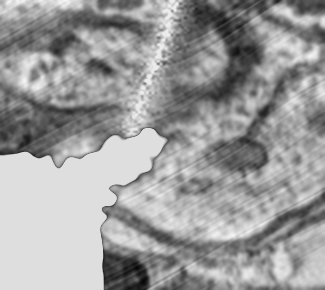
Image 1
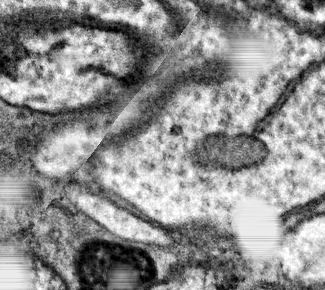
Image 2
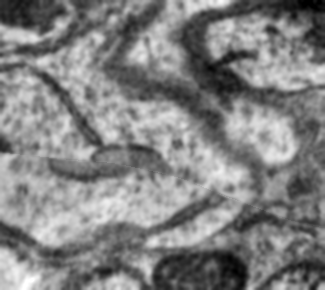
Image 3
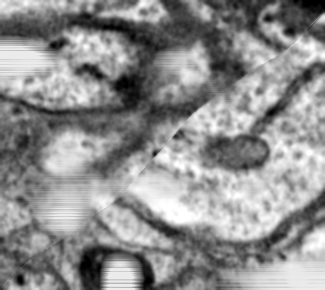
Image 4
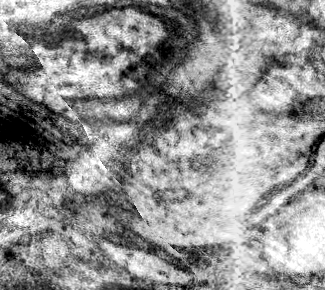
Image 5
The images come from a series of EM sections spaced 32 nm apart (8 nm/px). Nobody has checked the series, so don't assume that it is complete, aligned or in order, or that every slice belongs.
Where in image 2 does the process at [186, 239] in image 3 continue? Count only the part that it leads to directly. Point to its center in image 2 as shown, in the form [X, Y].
[118, 220]

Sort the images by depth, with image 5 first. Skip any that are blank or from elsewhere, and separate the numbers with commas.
5, 1, 4, 2, 3

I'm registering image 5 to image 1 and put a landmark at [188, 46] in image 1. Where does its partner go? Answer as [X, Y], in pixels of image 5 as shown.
[179, 47]

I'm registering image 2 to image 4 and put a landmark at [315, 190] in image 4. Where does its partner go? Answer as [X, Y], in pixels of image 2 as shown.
[318, 188]

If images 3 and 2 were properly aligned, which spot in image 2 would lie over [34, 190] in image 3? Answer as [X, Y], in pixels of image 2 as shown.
[277, 174]

